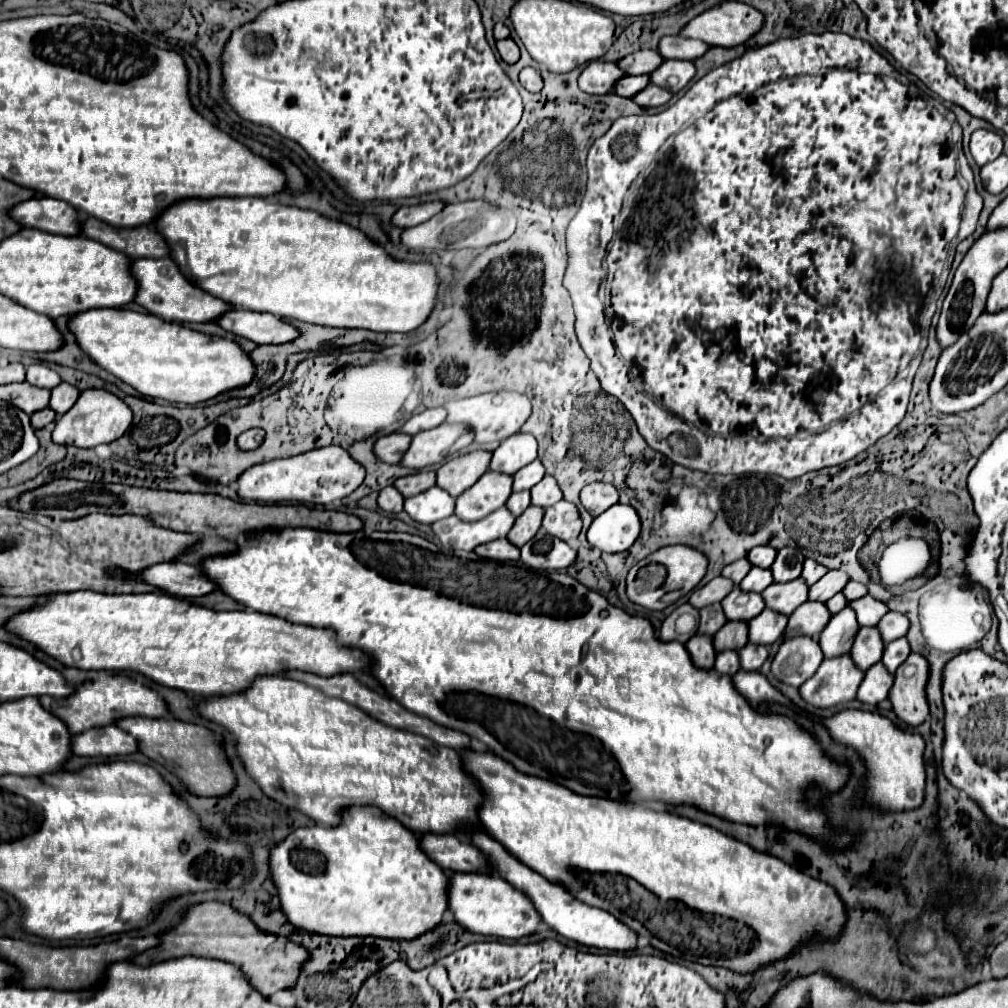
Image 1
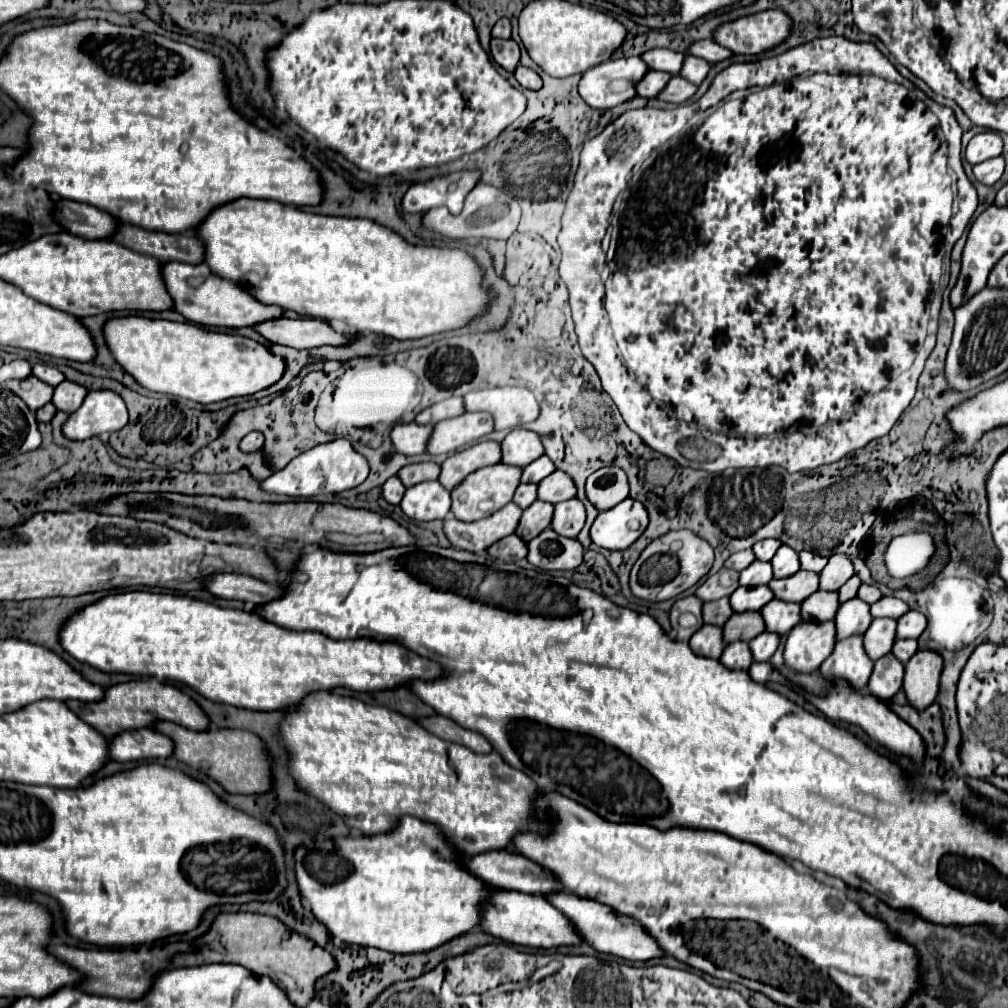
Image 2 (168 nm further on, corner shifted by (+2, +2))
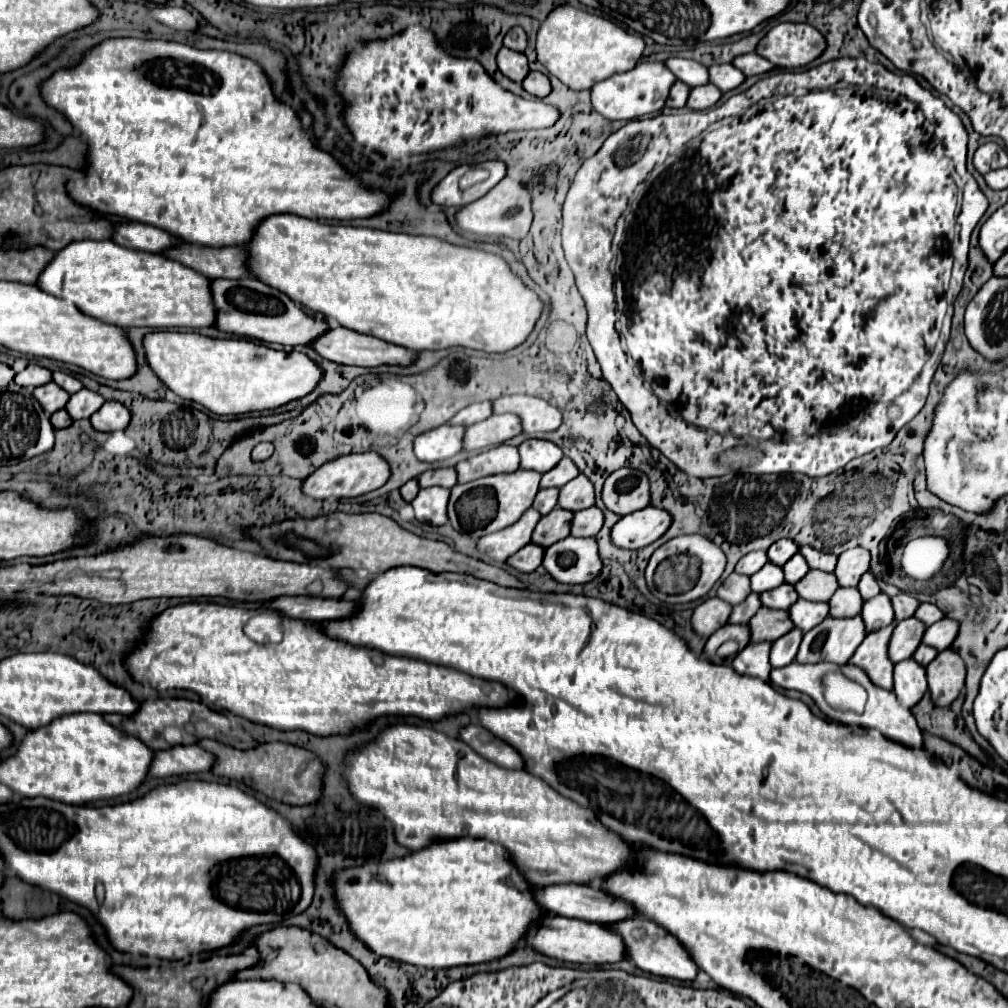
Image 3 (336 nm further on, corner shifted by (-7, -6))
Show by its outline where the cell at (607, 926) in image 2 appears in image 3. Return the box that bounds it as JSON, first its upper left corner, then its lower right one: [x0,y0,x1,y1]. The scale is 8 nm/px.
[610,916,700,982]

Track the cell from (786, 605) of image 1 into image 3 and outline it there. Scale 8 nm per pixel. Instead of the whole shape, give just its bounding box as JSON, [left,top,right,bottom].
[796,570,838,602]

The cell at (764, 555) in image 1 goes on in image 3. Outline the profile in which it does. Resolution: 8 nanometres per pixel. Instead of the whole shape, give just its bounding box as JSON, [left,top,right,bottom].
[768,538,800,566]

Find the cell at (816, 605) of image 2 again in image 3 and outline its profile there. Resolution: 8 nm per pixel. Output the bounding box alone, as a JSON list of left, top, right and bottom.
[828,588,862,618]

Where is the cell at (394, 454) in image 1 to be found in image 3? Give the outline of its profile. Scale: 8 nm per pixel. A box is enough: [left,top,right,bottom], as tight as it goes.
[414,424,466,462]

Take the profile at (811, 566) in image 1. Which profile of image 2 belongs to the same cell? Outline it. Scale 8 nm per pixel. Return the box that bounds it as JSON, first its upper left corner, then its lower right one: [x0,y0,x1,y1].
[799,552,827,572]

